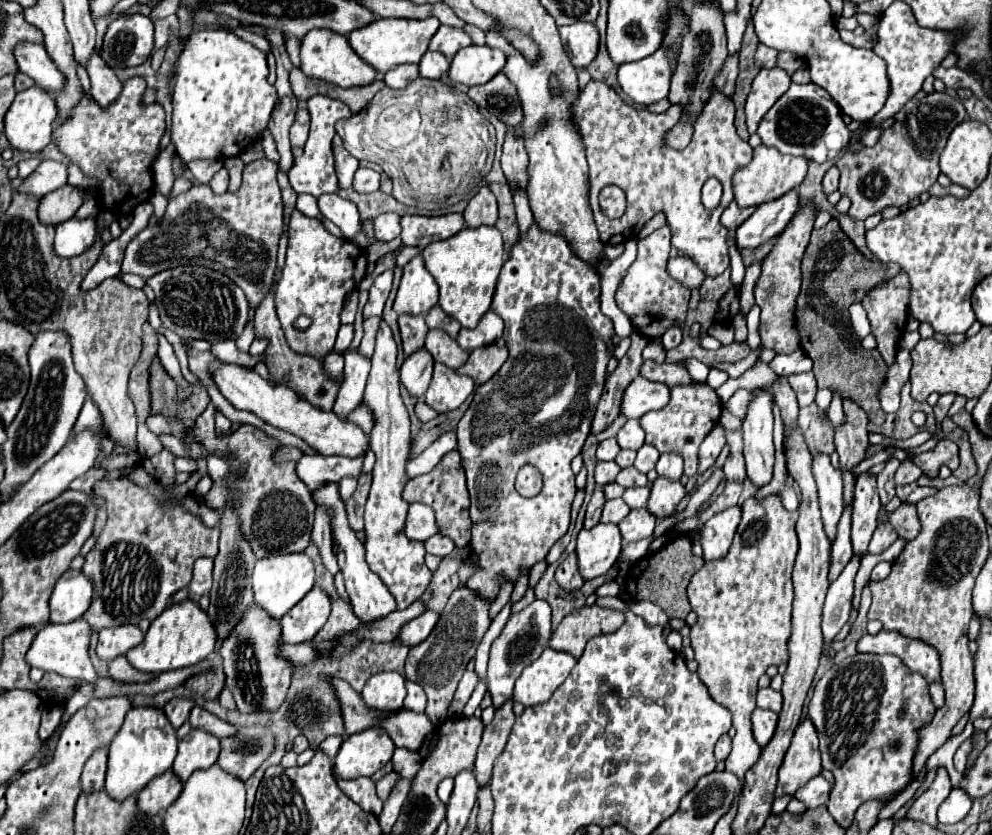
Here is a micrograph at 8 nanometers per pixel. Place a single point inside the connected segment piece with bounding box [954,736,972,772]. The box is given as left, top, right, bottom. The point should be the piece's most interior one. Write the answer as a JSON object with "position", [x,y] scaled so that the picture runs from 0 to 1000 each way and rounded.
{"position":[969,907]}

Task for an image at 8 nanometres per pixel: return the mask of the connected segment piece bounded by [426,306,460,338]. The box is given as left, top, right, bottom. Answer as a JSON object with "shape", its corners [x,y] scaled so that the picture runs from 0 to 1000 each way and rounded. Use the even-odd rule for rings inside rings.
{"shape":[[[438,366],[431,374],[429,388],[431,388],[431,393],[444,393],[444,395],[452,398],[456,405],[460,405],[462,402],[462,395],[464,395],[464,386],[460,386],[456,378],[448,376],[448,371],[444,366]]]}

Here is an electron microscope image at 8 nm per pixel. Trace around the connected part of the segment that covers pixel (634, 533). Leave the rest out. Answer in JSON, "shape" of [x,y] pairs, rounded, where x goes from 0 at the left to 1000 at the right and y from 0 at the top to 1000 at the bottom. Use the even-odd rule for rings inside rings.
{"shape":[[[641,608],[641,611],[635,611],[635,616],[623,630],[631,649],[641,649],[657,642],[661,630],[661,618],[653,608]]]}

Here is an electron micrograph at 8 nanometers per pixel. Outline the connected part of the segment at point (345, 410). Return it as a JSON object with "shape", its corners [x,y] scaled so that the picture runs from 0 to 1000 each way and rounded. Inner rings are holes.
{"shape":[[[353,422],[347,426],[349,438],[347,438],[347,448],[349,455],[341,469],[339,484],[335,489],[335,493],[343,501],[349,501],[355,491],[359,491],[365,484],[365,472],[369,465],[369,453],[373,446],[373,431],[363,426],[361,422]]]}

